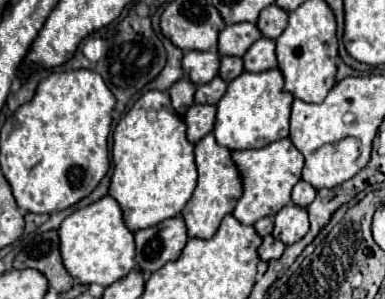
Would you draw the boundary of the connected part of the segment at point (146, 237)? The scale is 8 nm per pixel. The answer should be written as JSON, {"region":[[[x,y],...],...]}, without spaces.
{"region":[[[181,215],[165,219],[153,227],[135,231],[137,267],[145,275],[155,273],[165,263],[181,257],[181,249],[185,249],[187,241],[189,241],[189,235]]]}

